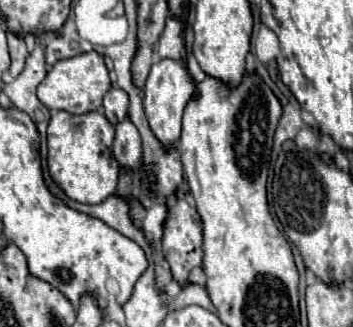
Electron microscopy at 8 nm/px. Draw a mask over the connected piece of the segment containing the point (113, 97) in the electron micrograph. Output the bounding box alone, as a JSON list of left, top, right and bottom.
[103,86,129,126]

